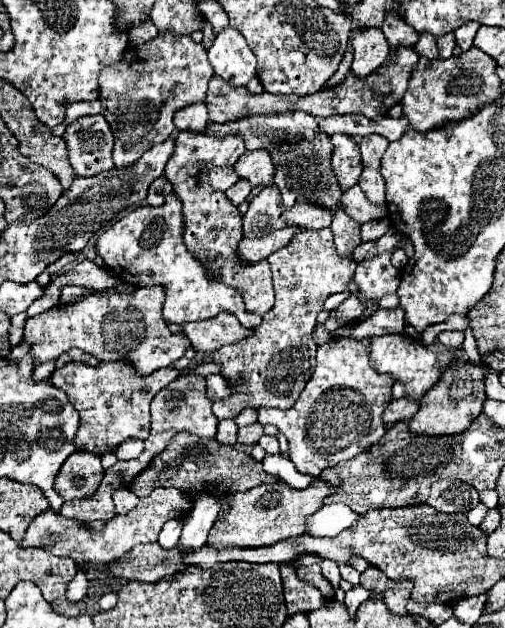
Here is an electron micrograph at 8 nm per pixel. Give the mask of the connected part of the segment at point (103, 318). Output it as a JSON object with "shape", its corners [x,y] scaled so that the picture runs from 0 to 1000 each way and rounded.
{"shape":[[[317,455],[273,459],[261,468],[214,468],[214,465],[182,468],[182,471],[158,475],[147,484],[111,487],[103,494],[87,497],[87,500],[55,506],[48,541],[63,548],[59,564],[71,567],[71,580],[83,580],[83,576],[95,576],[103,570],[115,570],[119,564],[127,564],[143,551],[154,551],[154,554],[162,554],[166,561],[190,567],[202,576],[206,573],[257,573],[277,596],[301,596],[305,589],[329,586],[341,576],[349,576],[352,570],[360,570],[368,564],[368,557],[380,551],[380,545],[368,535],[341,532],[333,516],[325,513],[325,506],[321,506],[325,471],[329,471],[325,459],[317,459]]]}

